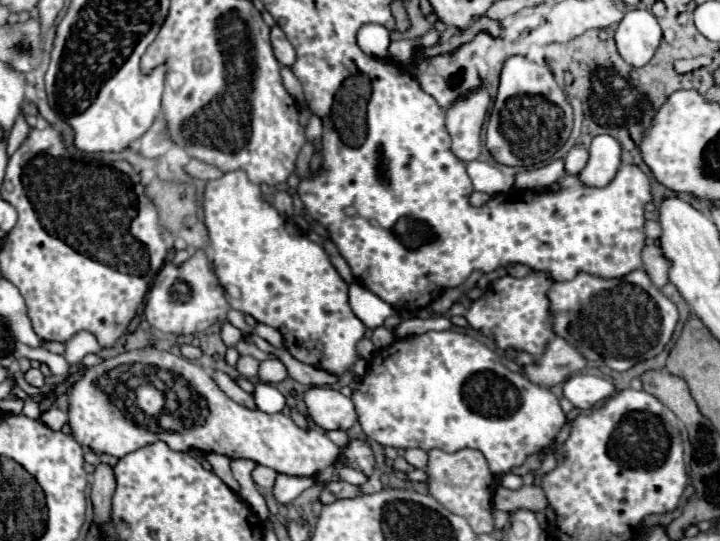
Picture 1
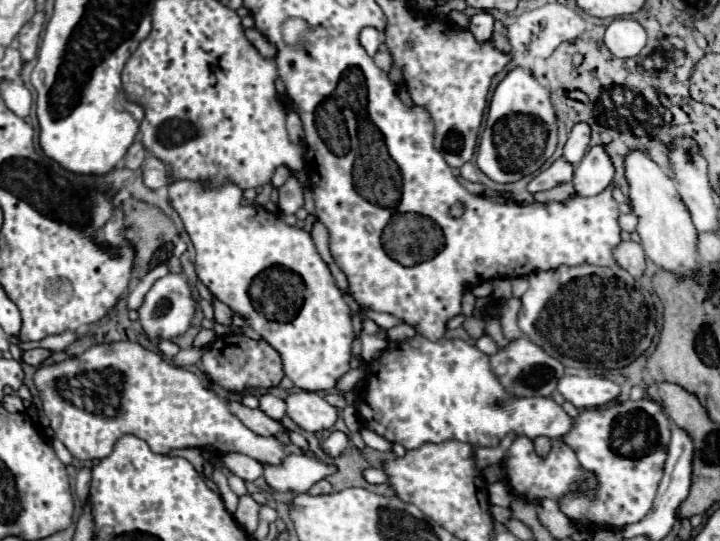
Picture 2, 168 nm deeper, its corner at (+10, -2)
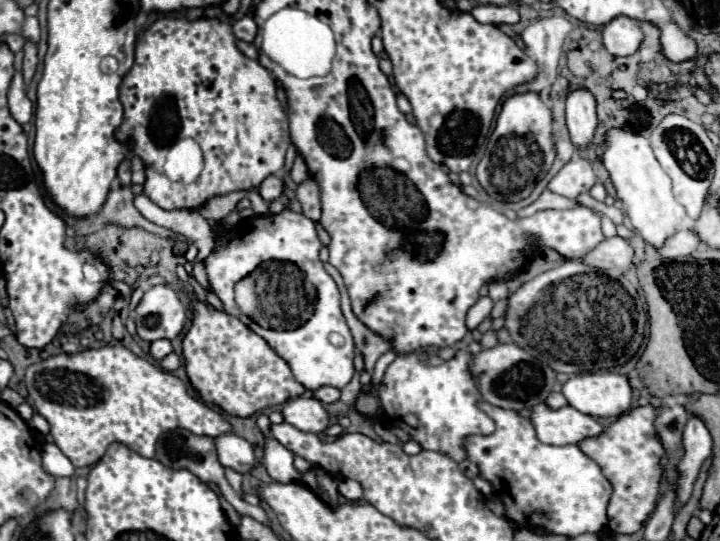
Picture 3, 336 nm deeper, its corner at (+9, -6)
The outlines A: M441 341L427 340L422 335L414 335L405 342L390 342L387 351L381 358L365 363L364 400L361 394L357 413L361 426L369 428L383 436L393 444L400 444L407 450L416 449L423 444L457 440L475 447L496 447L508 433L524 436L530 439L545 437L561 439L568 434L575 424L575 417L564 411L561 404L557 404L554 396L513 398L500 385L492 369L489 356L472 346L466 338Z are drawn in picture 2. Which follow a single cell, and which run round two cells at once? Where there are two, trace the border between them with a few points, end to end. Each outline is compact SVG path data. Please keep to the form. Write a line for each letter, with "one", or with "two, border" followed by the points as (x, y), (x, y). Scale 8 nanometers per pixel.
A: one

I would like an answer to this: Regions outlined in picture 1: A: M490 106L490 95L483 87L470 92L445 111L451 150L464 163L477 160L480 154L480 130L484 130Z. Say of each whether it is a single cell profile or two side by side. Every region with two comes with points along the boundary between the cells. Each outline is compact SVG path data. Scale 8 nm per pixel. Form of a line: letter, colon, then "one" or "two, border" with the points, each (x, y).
A: one

